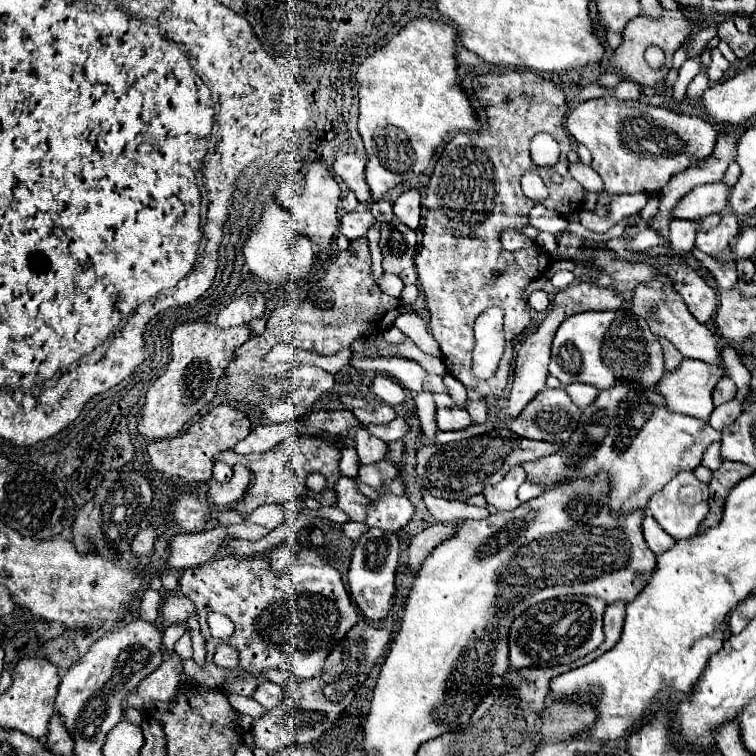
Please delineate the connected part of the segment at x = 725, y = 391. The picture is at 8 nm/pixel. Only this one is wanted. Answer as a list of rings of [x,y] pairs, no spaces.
[[[730,377],[720,379],[720,383],[714,389],[714,405],[718,407],[718,405],[722,405],[722,403],[734,399],[734,397],[736,397],[736,385],[734,385],[734,381]]]

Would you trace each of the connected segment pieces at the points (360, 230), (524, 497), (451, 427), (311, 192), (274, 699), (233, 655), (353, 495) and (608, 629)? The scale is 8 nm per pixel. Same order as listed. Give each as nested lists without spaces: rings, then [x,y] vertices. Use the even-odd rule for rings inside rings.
[[[360,209],[360,211],[352,211],[352,213],[346,213],[342,215],[340,219],[340,231],[350,239],[360,239],[360,237],[366,237],[368,229],[376,223],[376,219],[372,217],[372,213],[368,209]]]
[[[524,481],[524,483],[520,485],[520,489],[518,489],[518,499],[520,499],[522,503],[526,503],[526,501],[538,497],[542,491],[544,491],[544,485],[536,485],[536,483]]]
[[[452,407],[452,409],[438,409],[438,429],[440,431],[458,431],[474,425],[472,417],[464,407]]]
[[[312,163],[304,179],[304,191],[300,195],[294,195],[292,201],[284,201],[284,207],[292,213],[292,217],[298,223],[296,231],[300,235],[306,235],[312,243],[316,243],[320,251],[330,247],[332,237],[338,231],[338,215],[336,215],[338,199],[340,199],[340,187],[330,175],[330,171],[322,163]]]
[[[268,679],[260,681],[258,689],[256,689],[256,691],[254,691],[254,695],[252,695],[252,699],[254,699],[254,701],[258,701],[264,709],[272,709],[272,705],[280,703],[280,699],[282,699],[282,697],[284,697],[282,687],[280,687],[280,685],[276,685],[276,683],[272,683],[272,681],[268,681]]]
[[[220,644],[216,649],[213,659],[218,667],[236,667],[238,653],[236,653],[234,647],[226,647],[226,645]]]
[[[340,477],[340,481],[336,483],[336,495],[338,495],[338,507],[342,511],[346,511],[350,515],[352,521],[364,521],[366,517],[366,509],[370,503],[368,497],[364,497],[360,493],[360,489],[356,487],[356,481],[350,477]]]
[[[622,601],[606,607],[606,611],[604,611],[604,635],[606,635],[606,639],[596,651],[590,653],[588,661],[594,661],[596,657],[610,651],[618,643],[620,633],[622,633],[622,625],[624,625],[624,615],[626,615],[626,605]]]

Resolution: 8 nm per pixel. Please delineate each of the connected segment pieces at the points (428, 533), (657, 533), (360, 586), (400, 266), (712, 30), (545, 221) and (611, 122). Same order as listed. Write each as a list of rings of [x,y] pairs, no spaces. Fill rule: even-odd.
[[[434,523],[432,527],[428,527],[426,531],[418,533],[408,549],[408,557],[410,557],[410,571],[418,571],[422,567],[422,561],[426,559],[426,555],[444,539],[454,535],[454,523]]]
[[[646,515],[644,517],[644,539],[646,539],[648,547],[656,555],[668,551],[676,543],[676,539],[672,539],[668,533],[664,533],[664,529],[660,529],[658,521],[652,515]]]
[[[368,529],[364,533],[352,553],[352,563],[348,571],[348,587],[354,603],[370,621],[382,621],[388,617],[394,599],[394,577],[398,567],[398,537],[392,533],[384,533],[382,529]]]
[[[386,223],[380,229],[384,271],[396,273],[404,283],[416,283],[416,233],[406,225]]]
[[[714,25],[714,27],[704,27],[704,29],[700,29],[700,31],[694,35],[694,43],[692,43],[692,47],[690,47],[690,57],[696,57],[698,53],[702,53],[702,51],[704,51],[704,45],[706,45],[708,41],[712,41],[716,35],[718,35],[718,27],[716,27],[716,25]]]
[[[534,205],[528,219],[530,219],[530,225],[536,227],[538,231],[548,231],[552,235],[560,235],[568,231],[568,219],[542,205]]]
[[[600,97],[578,103],[568,111],[566,129],[592,153],[592,169],[602,177],[606,193],[654,193],[660,191],[676,173],[704,161],[716,143],[714,127],[692,115],[646,105],[642,101],[622,101]]]

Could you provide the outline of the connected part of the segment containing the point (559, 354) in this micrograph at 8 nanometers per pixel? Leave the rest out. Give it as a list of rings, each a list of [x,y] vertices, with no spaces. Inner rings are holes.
[[[586,311],[568,317],[556,331],[552,343],[552,359],[550,359],[550,375],[558,377],[562,385],[580,381],[592,383],[596,389],[610,389],[616,383],[628,383],[632,387],[652,387],[662,379],[664,373],[664,357],[658,337],[648,329],[648,325],[636,317],[632,311]]]

